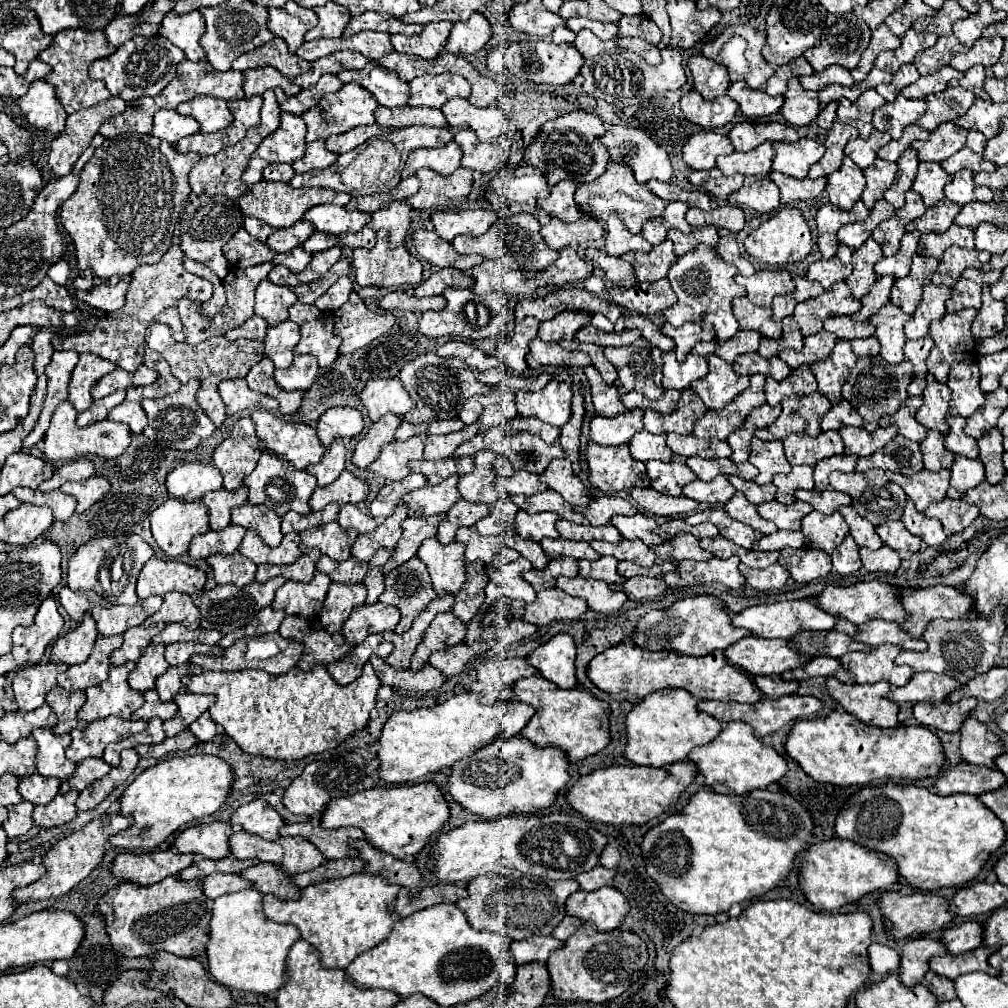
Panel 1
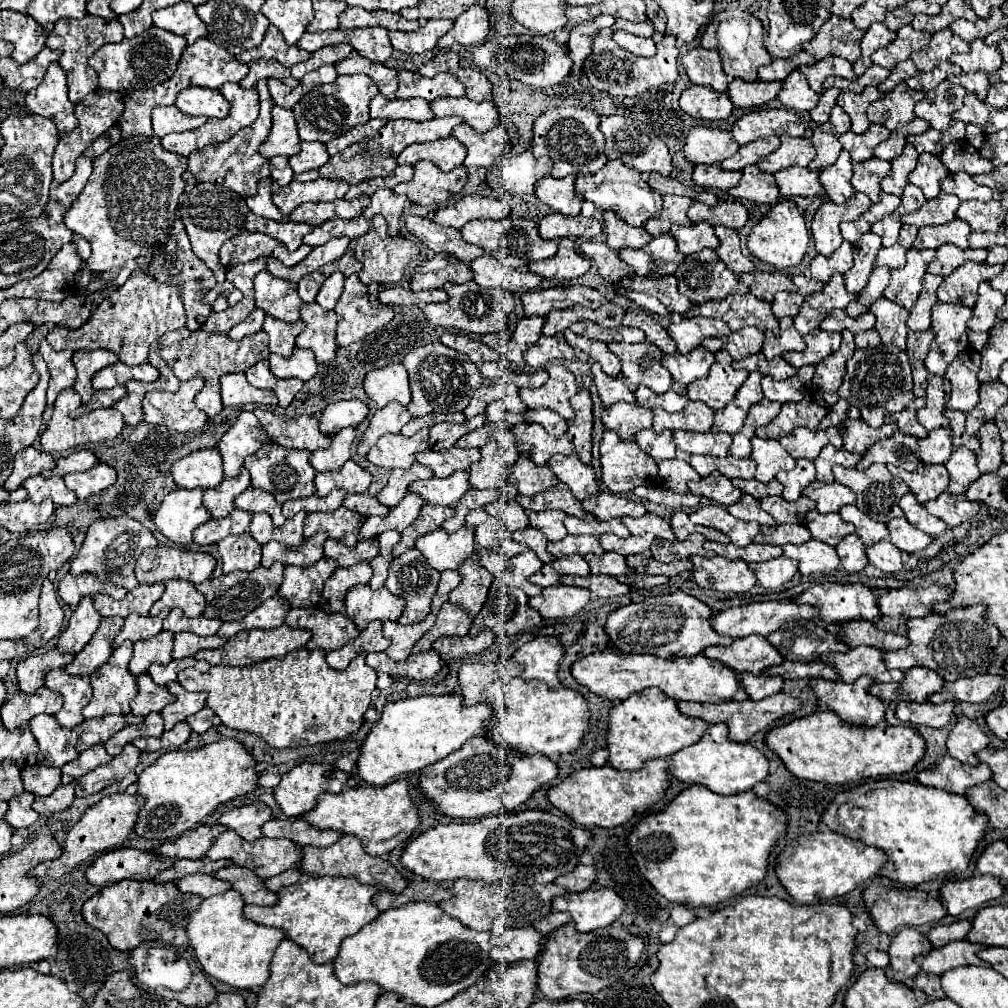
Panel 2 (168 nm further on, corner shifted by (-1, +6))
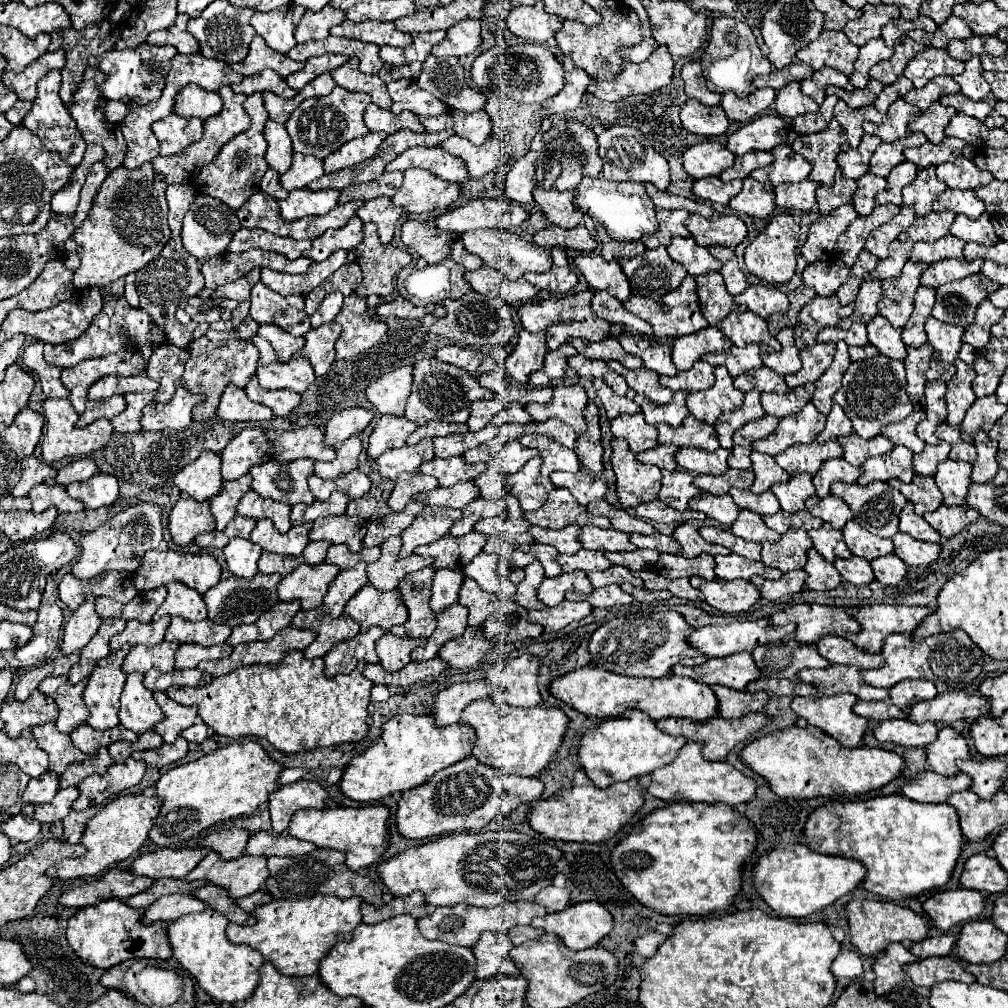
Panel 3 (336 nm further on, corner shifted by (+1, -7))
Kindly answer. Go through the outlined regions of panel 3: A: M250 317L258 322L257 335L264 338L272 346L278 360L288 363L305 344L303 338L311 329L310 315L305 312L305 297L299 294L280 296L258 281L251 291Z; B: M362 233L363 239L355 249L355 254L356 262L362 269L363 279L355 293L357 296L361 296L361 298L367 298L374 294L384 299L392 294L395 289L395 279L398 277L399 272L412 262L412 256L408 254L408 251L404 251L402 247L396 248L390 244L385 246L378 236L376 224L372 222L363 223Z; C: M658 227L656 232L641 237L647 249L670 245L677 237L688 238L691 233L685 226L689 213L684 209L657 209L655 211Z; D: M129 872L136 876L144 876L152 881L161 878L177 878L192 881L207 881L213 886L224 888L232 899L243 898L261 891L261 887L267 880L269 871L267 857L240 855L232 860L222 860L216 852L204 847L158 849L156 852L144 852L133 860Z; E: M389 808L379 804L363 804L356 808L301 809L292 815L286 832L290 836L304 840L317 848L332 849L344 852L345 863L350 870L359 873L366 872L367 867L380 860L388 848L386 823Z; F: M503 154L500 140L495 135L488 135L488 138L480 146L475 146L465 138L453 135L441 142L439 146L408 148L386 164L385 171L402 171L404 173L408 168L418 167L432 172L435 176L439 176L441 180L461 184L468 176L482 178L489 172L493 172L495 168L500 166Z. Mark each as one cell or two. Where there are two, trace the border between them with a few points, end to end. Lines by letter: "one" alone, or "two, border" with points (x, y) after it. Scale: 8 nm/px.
A: two, border (259, 325), (261, 323), (275, 323), (293, 335), (302, 337)
B: one
C: one
D: two, border (208, 850), (197, 864), (185, 878)
E: one
F: two, border (438, 146), (458, 157), (463, 162), (469, 175)

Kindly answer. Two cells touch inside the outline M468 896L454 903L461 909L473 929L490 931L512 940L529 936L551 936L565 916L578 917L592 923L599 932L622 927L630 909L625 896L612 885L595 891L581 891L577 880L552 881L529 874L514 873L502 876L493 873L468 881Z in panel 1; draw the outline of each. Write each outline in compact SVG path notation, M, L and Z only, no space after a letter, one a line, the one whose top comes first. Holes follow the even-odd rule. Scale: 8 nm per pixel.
M493 873L468 881L468 896L454 903L461 909L473 929L490 931L512 940L529 936L551 936L553 929L566 916L565 903L571 894L580 890L577 880L552 881L529 874L514 873L502 876Z
M612 885L591 892L577 890L565 903L566 916L592 923L599 932L622 927L629 909L625 896Z

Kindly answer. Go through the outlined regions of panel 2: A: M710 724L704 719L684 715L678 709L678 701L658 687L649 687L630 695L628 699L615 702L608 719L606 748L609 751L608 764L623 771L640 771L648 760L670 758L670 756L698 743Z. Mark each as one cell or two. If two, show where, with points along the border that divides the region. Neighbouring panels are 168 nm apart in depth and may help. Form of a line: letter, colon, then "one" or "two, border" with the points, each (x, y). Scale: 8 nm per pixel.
A: one

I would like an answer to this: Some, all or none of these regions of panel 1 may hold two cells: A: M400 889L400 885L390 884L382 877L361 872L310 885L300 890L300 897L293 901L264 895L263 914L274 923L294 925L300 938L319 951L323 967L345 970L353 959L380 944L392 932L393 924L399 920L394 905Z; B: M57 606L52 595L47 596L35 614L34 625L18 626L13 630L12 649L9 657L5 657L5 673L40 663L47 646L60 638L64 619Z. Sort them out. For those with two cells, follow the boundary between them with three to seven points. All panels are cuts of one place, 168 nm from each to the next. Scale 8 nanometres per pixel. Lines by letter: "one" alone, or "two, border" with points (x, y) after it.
A: one
B: one

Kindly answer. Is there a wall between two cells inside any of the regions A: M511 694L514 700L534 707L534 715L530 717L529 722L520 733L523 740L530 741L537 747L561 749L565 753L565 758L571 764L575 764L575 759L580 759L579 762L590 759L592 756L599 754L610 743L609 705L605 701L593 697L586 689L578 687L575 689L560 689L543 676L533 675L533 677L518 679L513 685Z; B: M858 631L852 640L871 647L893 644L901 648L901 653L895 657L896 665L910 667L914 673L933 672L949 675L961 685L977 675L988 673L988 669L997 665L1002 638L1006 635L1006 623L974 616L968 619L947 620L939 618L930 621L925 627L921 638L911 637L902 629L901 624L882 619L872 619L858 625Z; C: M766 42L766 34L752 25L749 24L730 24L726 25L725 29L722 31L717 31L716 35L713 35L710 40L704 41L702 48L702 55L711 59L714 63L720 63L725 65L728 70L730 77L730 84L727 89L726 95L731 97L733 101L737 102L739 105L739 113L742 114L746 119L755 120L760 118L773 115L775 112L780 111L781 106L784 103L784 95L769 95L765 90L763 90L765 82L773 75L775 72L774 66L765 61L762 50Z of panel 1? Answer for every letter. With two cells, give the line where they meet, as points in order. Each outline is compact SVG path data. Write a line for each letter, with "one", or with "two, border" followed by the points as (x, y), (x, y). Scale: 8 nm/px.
A: one
B: two, border (921, 638), (927, 645), (923, 650), (902, 650)
C: two, border (730, 82), (743, 79), (751, 88), (762, 89)

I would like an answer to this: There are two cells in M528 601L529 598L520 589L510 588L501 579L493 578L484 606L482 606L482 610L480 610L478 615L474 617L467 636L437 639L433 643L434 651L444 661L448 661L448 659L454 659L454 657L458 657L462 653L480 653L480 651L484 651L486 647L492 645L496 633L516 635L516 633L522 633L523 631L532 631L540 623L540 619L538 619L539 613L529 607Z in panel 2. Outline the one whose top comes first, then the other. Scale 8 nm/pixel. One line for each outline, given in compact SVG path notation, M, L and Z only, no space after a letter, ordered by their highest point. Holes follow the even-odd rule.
M493 578L482 610L474 617L467 636L477 637L481 631L516 635L532 631L540 619L539 613L529 607L529 598L520 589L510 588L499 578Z
M492 630L481 631L477 637L442 637L433 643L433 648L444 661L454 659L462 653L480 653L492 645L496 632Z

